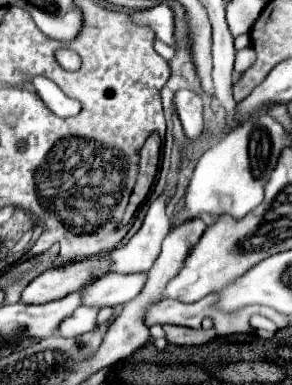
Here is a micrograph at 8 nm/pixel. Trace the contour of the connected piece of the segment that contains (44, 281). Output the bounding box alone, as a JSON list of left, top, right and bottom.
[20,256,108,304]

